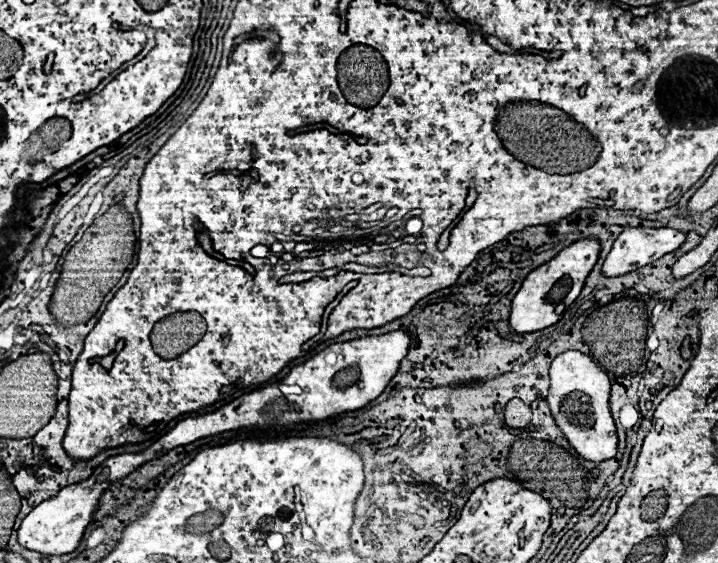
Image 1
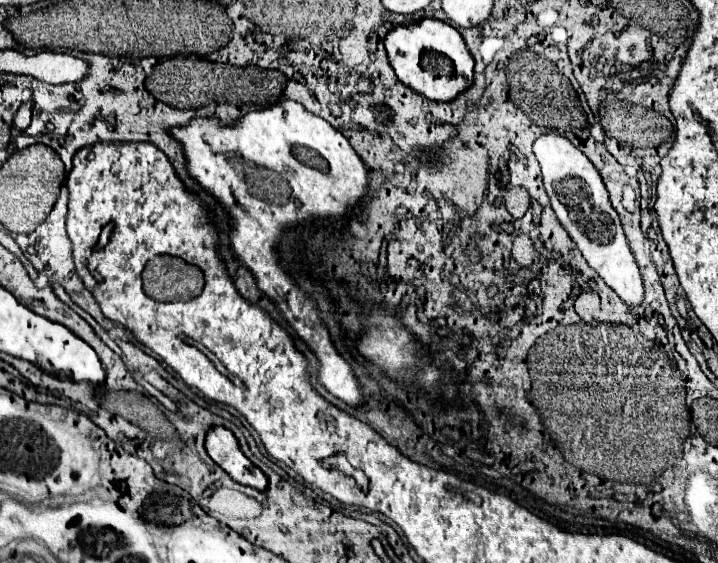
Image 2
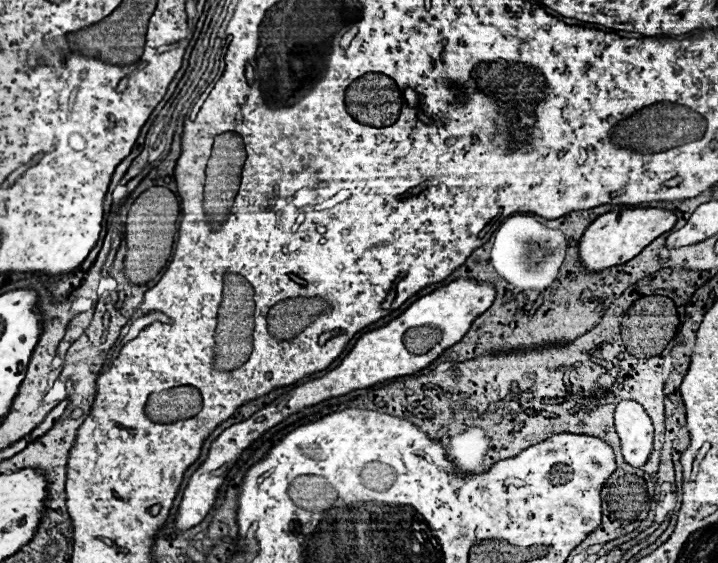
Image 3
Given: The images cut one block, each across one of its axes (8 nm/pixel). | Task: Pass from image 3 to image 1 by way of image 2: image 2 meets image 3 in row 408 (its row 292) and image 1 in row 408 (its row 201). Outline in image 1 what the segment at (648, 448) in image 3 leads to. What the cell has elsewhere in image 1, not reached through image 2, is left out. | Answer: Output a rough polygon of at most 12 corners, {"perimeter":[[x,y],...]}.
{"perimeter":[[578,350],[550,366],[548,404],[590,462],[616,456],[610,380]]}

